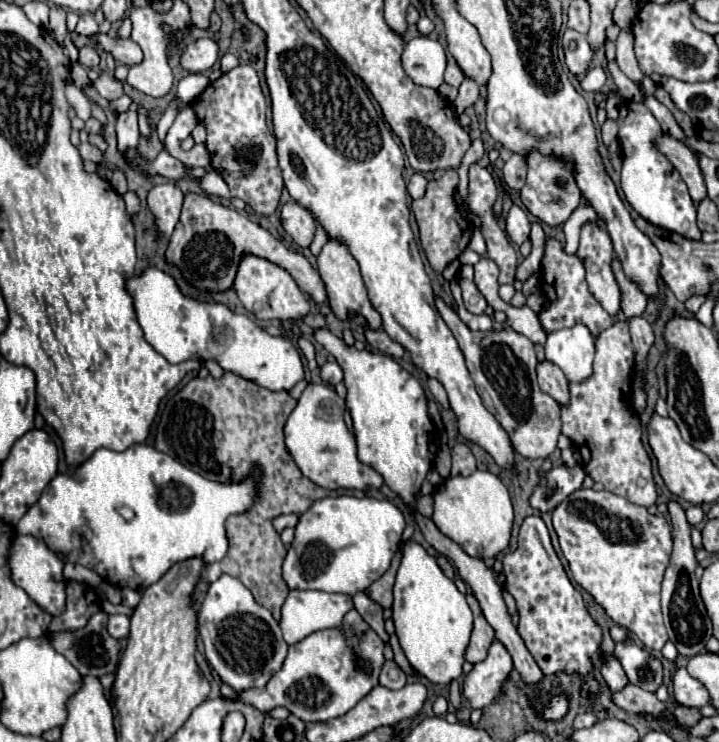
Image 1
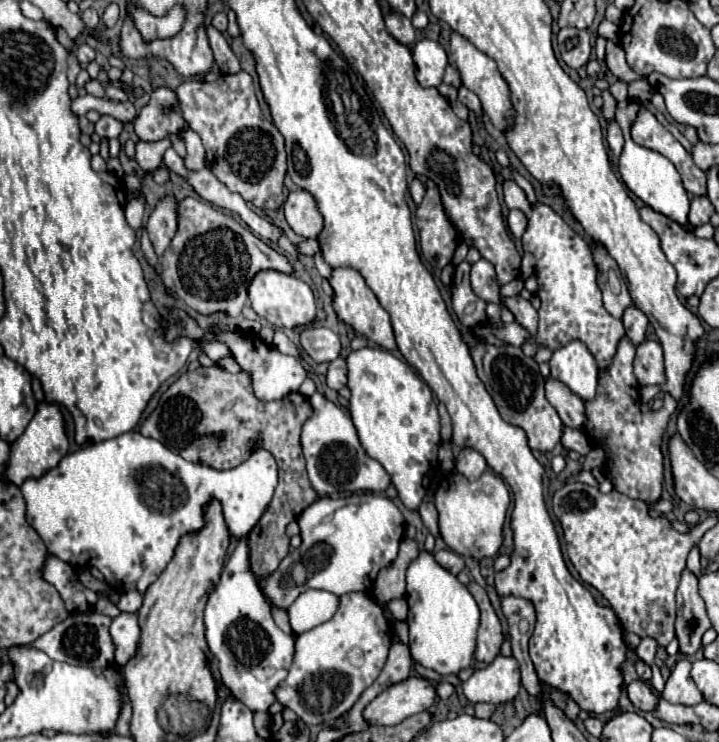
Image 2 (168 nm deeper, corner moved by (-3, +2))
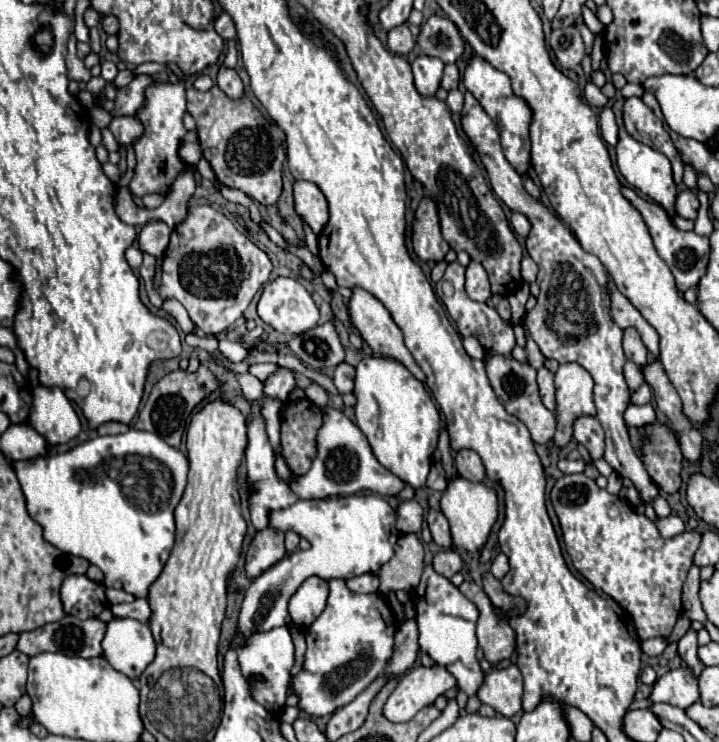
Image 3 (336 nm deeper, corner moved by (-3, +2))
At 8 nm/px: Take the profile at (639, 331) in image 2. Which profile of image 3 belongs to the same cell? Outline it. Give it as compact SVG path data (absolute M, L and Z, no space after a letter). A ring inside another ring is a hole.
M626 329L624 331L622 347L624 347L626 359L634 361L640 369L646 367L646 363L648 363L648 351L646 351L646 347L644 347L644 343L642 343L642 339L640 339L636 329Z

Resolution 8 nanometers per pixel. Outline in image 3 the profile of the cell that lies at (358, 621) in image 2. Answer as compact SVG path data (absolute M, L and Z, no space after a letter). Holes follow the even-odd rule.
M328 579L330 595L322 615L306 629L306 661L304 669L292 677L290 687L300 695L300 709L308 715L330 715L350 703L364 691L378 675L384 673L386 663L394 651L396 619L378 593L352 593L342 579Z

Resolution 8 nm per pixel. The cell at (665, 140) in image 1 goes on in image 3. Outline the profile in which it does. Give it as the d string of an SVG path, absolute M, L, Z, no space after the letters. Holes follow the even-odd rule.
M630 97L630 99L624 99L622 119L624 119L626 131L636 141L640 141L640 143L664 153L670 159L672 171L674 171L674 183L680 185L682 183L682 173L684 173L682 159L680 159L676 147L672 145L662 121L652 113L652 109L648 109L642 103L640 97Z

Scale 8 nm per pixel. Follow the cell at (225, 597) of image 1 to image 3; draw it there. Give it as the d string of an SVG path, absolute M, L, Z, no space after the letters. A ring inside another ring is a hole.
M278 627L268 633L256 633L248 639L242 639L236 635L232 645L238 651L240 667L242 667L244 677L250 683L252 697L270 713L280 713L284 709L284 701L288 695L288 685L290 685L290 669L294 665L294 643L292 643L290 633L286 631L286 627ZM252 675L262 675L262 681L252 683L250 681Z

